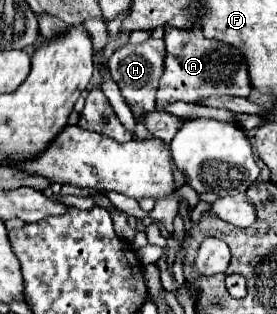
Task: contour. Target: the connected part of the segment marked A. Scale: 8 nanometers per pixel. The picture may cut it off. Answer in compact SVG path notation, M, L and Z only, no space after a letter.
M167 27L165 43L167 43L167 55L165 55L165 71L157 89L157 109L163 109L165 105L175 101L197 103L197 99L203 99L203 95L249 97L251 83L243 55L237 49L225 43L217 43L215 39L203 37L203 33L197 27L193 31Z

